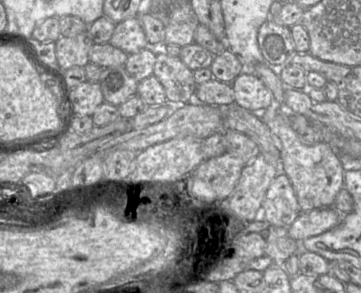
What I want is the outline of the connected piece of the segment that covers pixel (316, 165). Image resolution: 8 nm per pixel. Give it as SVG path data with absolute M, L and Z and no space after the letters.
M272 96L272 102L269 107L267 107L264 111L257 113L259 114L259 118L261 119L262 122L264 122L270 131L278 137L281 143L281 154L280 154L280 171L283 172L290 180L290 183L293 187L294 193L296 195L296 198L298 200L298 203L300 205L301 211L302 212L308 212L310 210L316 209L316 208L321 208L321 207L333 207L333 203L335 201L335 198L338 194L338 192L343 188L343 177L344 177L344 169L342 167L342 164L340 162L340 158L338 153L333 150L327 143L325 142L319 142L314 145L305 145L301 139L299 138L298 134L296 131L291 127L290 122L289 122L289 114L298 114L298 113L291 113L289 112L283 105L278 104L273 96Z

